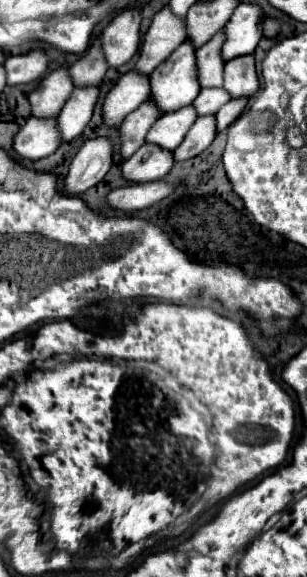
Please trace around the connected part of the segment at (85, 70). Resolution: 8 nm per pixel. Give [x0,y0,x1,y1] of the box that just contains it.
[69,41,107,87]

